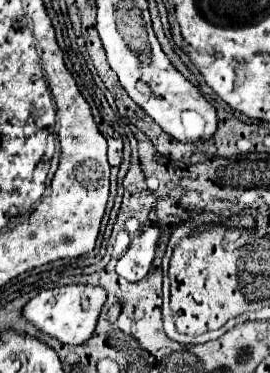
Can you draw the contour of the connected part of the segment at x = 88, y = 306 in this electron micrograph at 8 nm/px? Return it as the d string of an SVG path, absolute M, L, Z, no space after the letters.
M61 285L53 289L45 289L39 295L35 295L23 309L25 319L29 319L33 325L37 325L47 335L59 339L67 345L83 345L93 337L97 319L101 315L101 309L107 301L105 287L99 285Z

